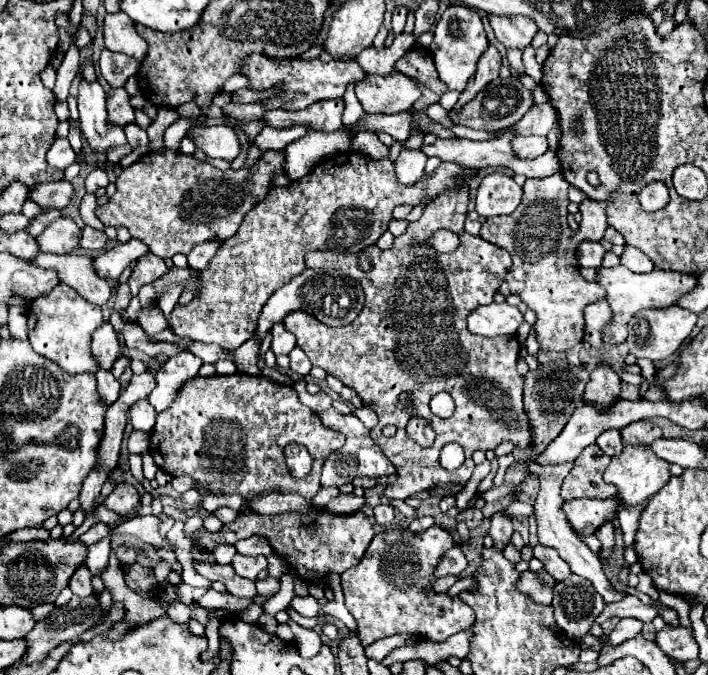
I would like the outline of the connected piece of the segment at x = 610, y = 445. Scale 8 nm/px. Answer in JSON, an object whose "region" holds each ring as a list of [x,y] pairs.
{"region":[[[608,429],[608,431],[600,433],[598,439],[596,439],[596,443],[610,457],[620,455],[620,451],[624,449],[624,443],[622,443],[622,437],[620,437],[620,431],[618,429]]]}

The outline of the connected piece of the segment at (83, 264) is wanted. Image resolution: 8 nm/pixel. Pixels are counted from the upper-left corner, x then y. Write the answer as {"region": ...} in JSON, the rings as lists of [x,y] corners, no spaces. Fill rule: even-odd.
{"region":[[[40,253],[36,255],[36,259],[30,259],[30,263],[42,269],[58,271],[62,283],[76,289],[86,301],[94,305],[104,305],[110,299],[110,285],[106,279],[100,279],[100,275],[96,275],[92,267],[92,257]]]}

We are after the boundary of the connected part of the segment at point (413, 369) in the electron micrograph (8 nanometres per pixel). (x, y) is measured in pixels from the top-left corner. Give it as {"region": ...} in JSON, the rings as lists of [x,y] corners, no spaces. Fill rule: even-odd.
{"region":[[[468,185],[460,187],[458,191],[446,191],[442,193],[436,201],[430,201],[428,207],[424,207],[424,213],[418,221],[408,223],[408,229],[394,239],[394,245],[386,251],[380,251],[376,245],[364,247],[366,255],[372,257],[372,271],[364,273],[358,269],[358,255],[356,253],[336,253],[336,251],[310,251],[304,257],[304,263],[308,269],[340,269],[346,271],[348,277],[360,281],[364,293],[366,293],[366,305],[364,311],[354,319],[354,323],[346,327],[328,327],[314,319],[308,313],[294,311],[292,315],[284,317],[284,325],[290,333],[296,335],[298,347],[302,347],[312,361],[312,365],[322,367],[328,375],[338,377],[344,385],[352,387],[358,397],[364,401],[366,407],[376,411],[378,415],[378,425],[372,429],[372,439],[382,447],[384,455],[392,461],[396,467],[398,481],[390,483],[384,490],[384,495],[388,499],[406,499],[414,493],[422,493],[428,489],[434,489],[438,485],[466,485],[474,471],[472,463],[472,453],[476,449],[488,451],[496,449],[500,443],[510,441],[520,449],[528,449],[532,445],[532,433],[530,433],[530,423],[528,415],[524,413],[522,405],[522,377],[516,373],[516,359],[520,353],[520,345],[516,337],[510,339],[486,339],[486,337],[476,337],[468,333],[466,327],[466,317],[474,307],[488,305],[492,303],[492,295],[498,291],[500,283],[504,281],[512,259],[508,251],[504,251],[498,245],[492,245],[484,241],[482,237],[472,237],[464,233],[464,219],[466,219],[466,207],[468,207]],[[438,229],[448,229],[460,235],[460,247],[454,253],[440,255],[434,249],[428,247],[418,247],[410,249],[410,243],[416,239],[428,239],[434,231]],[[446,391],[452,395],[456,403],[456,411],[450,419],[440,419],[430,411],[430,399]],[[400,393],[406,393],[408,399],[406,403],[400,403],[398,397]],[[412,415],[420,415],[430,421],[432,429],[436,431],[434,445],[424,449],[418,443],[414,443],[408,433],[406,433],[406,423]],[[392,423],[398,429],[398,435],[394,437],[384,437],[382,427]],[[446,443],[458,443],[462,445],[466,453],[466,461],[462,467],[456,471],[446,471],[438,465],[440,451]]]}

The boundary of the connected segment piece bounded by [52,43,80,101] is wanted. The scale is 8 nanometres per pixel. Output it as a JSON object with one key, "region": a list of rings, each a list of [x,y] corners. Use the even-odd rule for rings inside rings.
{"region":[[[71,43],[70,49],[66,51],[64,55],[64,61],[62,65],[58,67],[58,77],[56,77],[56,85],[54,85],[54,95],[58,101],[66,101],[68,99],[68,89],[74,81],[74,77],[78,75],[80,71],[80,53],[76,46]]]}

